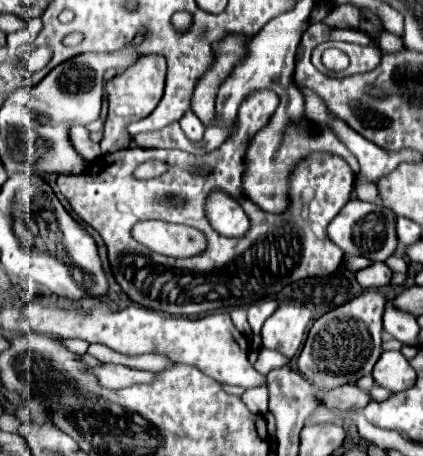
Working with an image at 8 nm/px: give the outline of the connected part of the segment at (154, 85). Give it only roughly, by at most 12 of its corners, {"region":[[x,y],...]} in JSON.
{"region":[[146,54],[106,82],[104,154],[130,146],[126,126],[160,102],[166,60]]}

